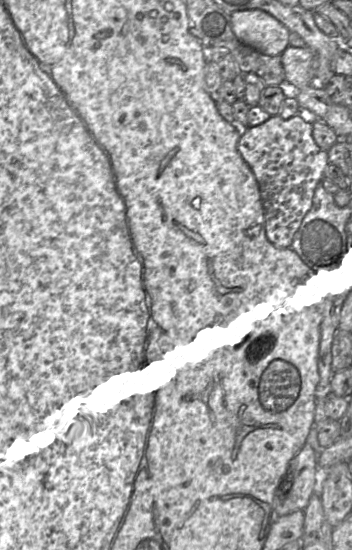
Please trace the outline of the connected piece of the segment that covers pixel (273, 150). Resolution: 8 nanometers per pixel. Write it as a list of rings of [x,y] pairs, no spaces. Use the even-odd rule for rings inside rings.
[[[277,115],[259,126],[242,129],[239,139],[239,152],[259,185],[267,239],[278,249],[291,247],[329,164],[328,153],[313,138],[312,125],[299,115],[287,120]]]

